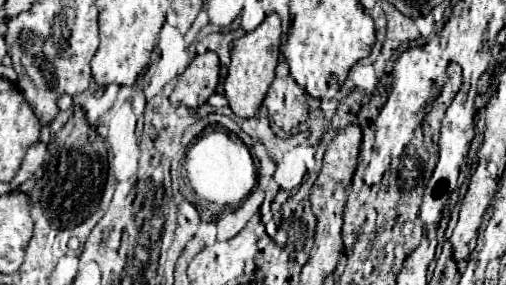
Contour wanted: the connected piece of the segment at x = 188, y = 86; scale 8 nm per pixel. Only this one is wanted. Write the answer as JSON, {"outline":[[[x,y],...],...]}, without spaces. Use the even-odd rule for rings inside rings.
{"outline":[[[214,52],[198,54],[190,66],[178,76],[178,84],[170,94],[170,104],[174,108],[202,106],[218,84],[218,56]]]}

